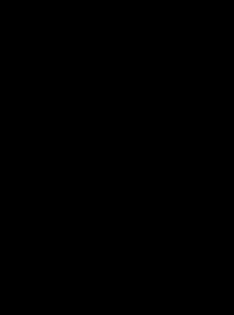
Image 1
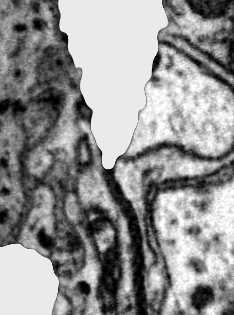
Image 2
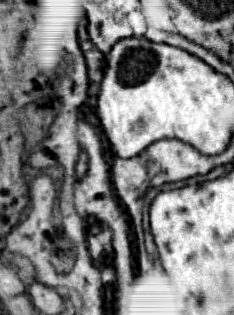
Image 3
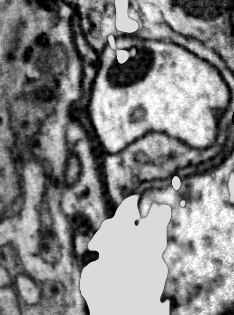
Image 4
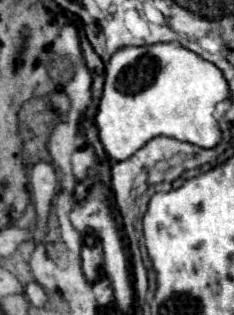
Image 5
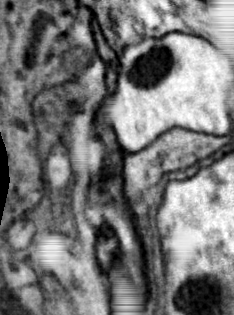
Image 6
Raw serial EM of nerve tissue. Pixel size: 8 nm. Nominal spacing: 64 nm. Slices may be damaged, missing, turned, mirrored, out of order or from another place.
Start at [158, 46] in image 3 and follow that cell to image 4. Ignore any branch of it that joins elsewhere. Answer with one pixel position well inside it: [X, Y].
[142, 87]

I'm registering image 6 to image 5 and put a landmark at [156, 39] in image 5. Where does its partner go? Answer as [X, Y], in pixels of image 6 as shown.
[169, 28]

